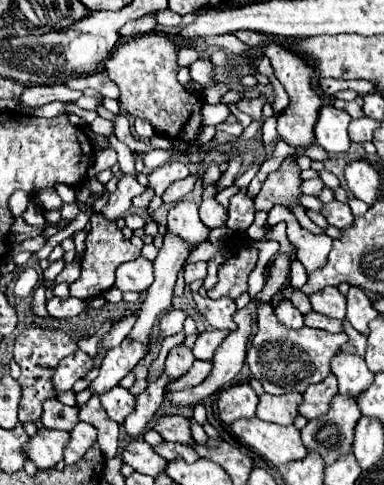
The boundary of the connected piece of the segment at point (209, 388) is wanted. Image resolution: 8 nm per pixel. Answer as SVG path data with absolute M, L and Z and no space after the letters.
M255 300L245 308L245 310L237 310L237 314L235 314L235 322L237 322L237 330L235 332L231 332L225 340L223 340L223 344L221 344L221 348L217 348L217 352L215 352L215 356L213 356L213 370L211 370L211 374L207 376L207 380L203 380L203 384L199 384L199 386L195 386L195 388L189 388L189 390L183 390L183 392L171 392L171 390L165 390L165 396L169 398L169 402L175 406L175 408L183 408L183 406L195 406L195 404L199 404L199 402L203 402L203 398L207 398L207 396L211 396L211 394L217 394L219 390L223 390L237 374L239 374L239 370L243 368L243 364L245 364L245 350L247 350L247 338L249 338L249 334L251 334L251 320L255 318L255 314L257 314L257 304L255 304Z

